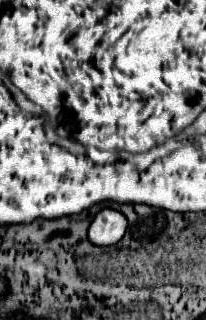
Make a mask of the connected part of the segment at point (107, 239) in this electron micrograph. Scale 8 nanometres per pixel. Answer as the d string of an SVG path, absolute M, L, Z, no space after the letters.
M103 208L97 212L89 226L89 240L97 246L109 246L123 238L127 230L127 218L113 208Z

